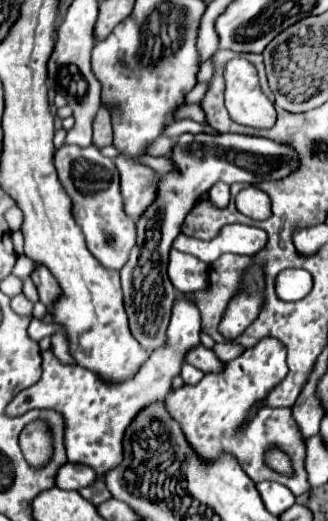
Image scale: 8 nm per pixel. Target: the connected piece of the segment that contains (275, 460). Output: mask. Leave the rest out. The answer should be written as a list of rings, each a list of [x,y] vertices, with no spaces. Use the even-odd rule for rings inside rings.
[[[269,452],[269,466],[273,466],[273,470],[277,472],[285,472],[285,474],[291,472],[289,458],[283,452]]]

